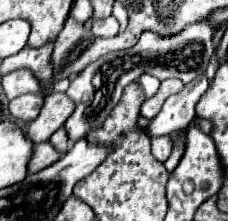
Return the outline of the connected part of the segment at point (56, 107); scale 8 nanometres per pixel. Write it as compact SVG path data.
M61 92L49 94L45 98L41 114L37 116L37 120L33 120L29 124L29 130L27 130L27 136L33 144L47 142L51 138L51 134L65 124L67 116L73 114L73 100L67 100L67 98L69 96L65 96Z

